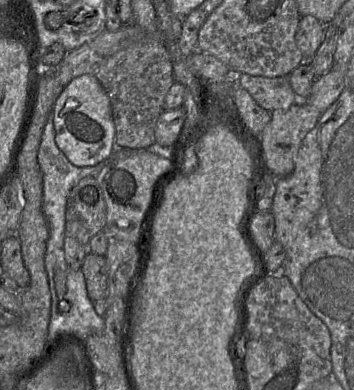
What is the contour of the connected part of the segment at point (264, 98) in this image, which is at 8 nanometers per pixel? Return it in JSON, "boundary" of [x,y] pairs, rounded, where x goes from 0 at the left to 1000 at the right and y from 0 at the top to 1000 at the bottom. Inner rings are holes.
{"boundary":[[[684,187],[664,197],[669,203],[669,215],[692,226],[720,254],[720,259],[763,290],[782,279],[814,279],[831,264],[839,264],[842,246],[822,223],[816,192],[749,197]]]}

